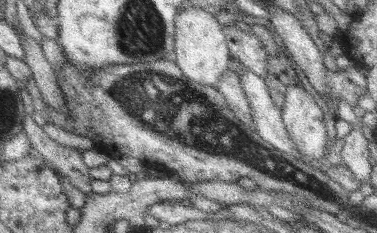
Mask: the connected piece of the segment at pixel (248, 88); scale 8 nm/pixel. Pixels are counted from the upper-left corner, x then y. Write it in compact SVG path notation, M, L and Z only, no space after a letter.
M242 64L239 65L236 74L239 77L242 91L249 105L253 130L256 135L274 149L290 154L301 161L299 152L295 151L295 147L293 147L283 126L281 109L274 105L269 96L265 80L254 75Z

